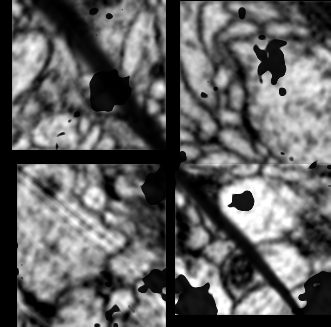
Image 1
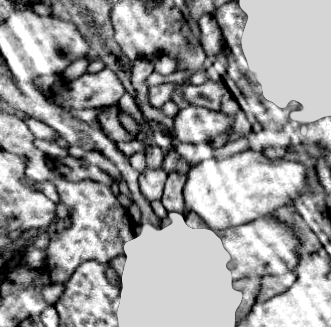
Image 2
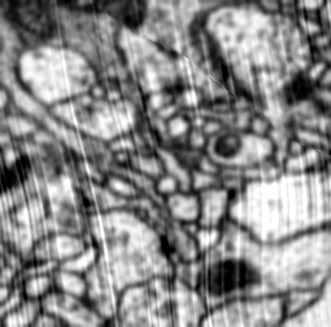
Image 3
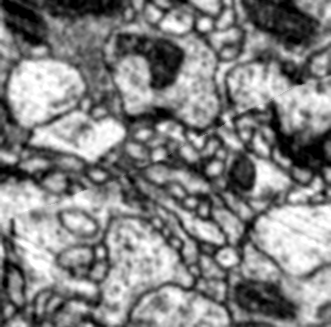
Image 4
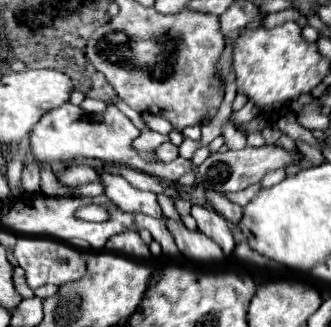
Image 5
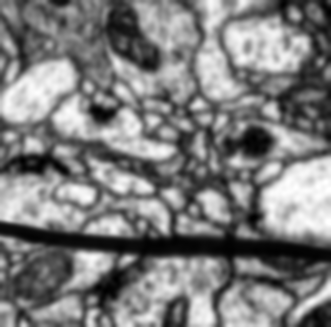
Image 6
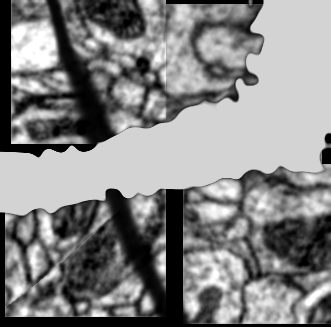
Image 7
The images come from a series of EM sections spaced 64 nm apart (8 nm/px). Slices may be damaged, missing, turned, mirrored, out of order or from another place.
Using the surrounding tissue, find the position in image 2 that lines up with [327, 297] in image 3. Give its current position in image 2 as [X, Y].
[300, 284]

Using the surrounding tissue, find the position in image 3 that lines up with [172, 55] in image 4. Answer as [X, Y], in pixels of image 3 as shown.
[137, 9]

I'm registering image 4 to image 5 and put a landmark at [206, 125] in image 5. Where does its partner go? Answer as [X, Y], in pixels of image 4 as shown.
[202, 127]

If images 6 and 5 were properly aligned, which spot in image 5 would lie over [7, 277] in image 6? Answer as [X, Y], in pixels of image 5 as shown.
[37, 310]

